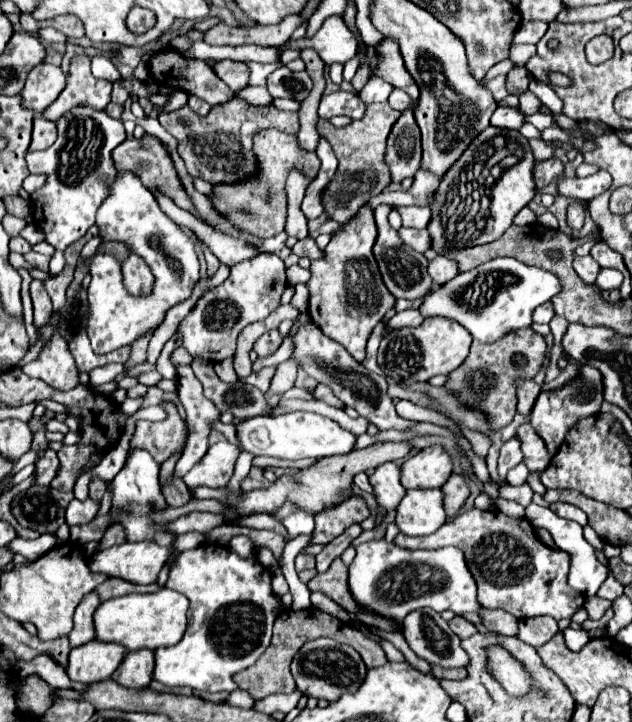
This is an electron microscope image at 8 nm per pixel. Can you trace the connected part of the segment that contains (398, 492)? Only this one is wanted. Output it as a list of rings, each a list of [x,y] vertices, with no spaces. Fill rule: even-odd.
[[[394,462],[378,466],[376,472],[370,476],[370,484],[374,488],[376,502],[386,510],[394,510],[406,494],[400,484],[400,468]]]

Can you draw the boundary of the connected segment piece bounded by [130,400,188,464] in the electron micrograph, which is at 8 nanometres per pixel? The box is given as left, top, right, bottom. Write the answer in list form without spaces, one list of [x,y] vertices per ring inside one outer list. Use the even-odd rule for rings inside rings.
[[[164,400],[160,406],[168,412],[166,420],[156,424],[138,420],[130,438],[130,446],[146,448],[158,464],[164,464],[174,452],[182,450],[184,440],[188,438],[188,424],[184,424],[184,418],[178,414],[174,402]]]

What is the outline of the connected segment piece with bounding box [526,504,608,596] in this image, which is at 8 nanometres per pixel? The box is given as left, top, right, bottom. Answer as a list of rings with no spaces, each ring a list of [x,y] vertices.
[[[530,504],[530,506],[526,508],[526,520],[532,522],[536,528],[546,528],[546,530],[552,534],[556,546],[558,546],[560,550],[566,550],[566,552],[572,556],[572,566],[570,566],[570,574],[568,574],[568,584],[570,584],[570,588],[582,592],[584,596],[596,596],[598,588],[600,588],[600,586],[604,584],[604,580],[608,578],[608,568],[596,558],[594,548],[584,540],[584,536],[582,536],[582,526],[576,524],[576,522],[572,522],[572,520],[560,518],[560,516],[556,516],[550,508],[542,508],[542,506],[538,506],[538,504]]]

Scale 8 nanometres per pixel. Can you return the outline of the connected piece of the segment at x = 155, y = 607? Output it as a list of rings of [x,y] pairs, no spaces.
[[[160,588],[154,594],[128,594],[122,598],[112,598],[100,604],[94,612],[96,640],[122,644],[128,652],[134,650],[156,650],[160,646],[174,646],[180,642],[186,630],[188,598],[180,592]]]

